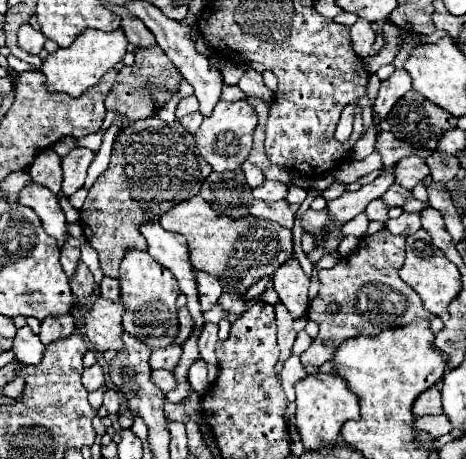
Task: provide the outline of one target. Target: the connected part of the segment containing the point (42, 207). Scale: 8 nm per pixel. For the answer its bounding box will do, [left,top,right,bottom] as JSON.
[19,184,69,248]

